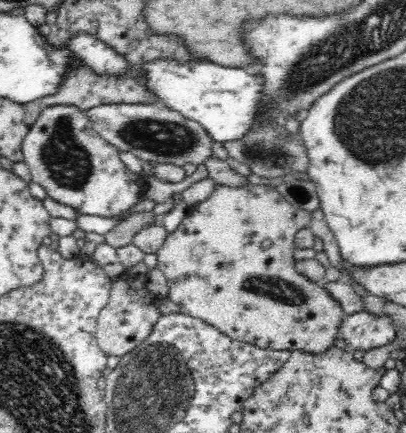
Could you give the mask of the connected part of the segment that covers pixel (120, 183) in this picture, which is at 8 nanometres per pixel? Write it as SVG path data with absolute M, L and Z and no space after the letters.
M58 102L58 104L42 105L36 120L27 126L20 149L23 160L30 169L31 180L44 186L49 196L57 202L69 204L82 214L106 217L118 215L139 200L138 182L141 178L128 172L124 163L120 161L119 150L92 128L84 109L73 104Z

